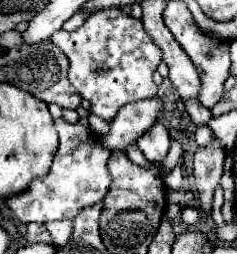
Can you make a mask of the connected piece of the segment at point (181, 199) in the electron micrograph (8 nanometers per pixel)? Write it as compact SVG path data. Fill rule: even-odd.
M167 191L167 203L177 203L181 207L187 207L196 203L196 192L182 192L182 191Z

